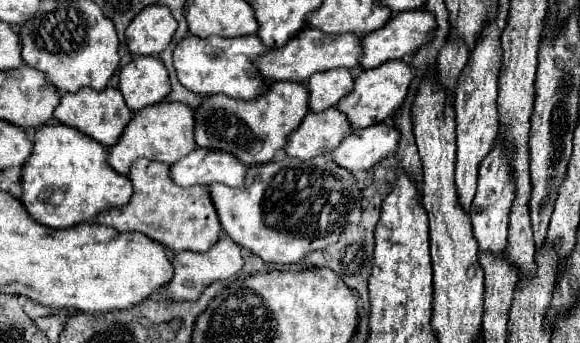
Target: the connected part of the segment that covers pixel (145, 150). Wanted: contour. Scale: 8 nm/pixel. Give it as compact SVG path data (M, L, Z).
M163 100L161 104L155 104L151 108L143 108L133 114L133 118L131 118L127 130L121 134L119 142L107 150L109 152L109 158L107 158L109 166L119 174L127 174L131 164L139 158L175 164L183 156L197 150L193 126L195 126L195 110L187 104Z

